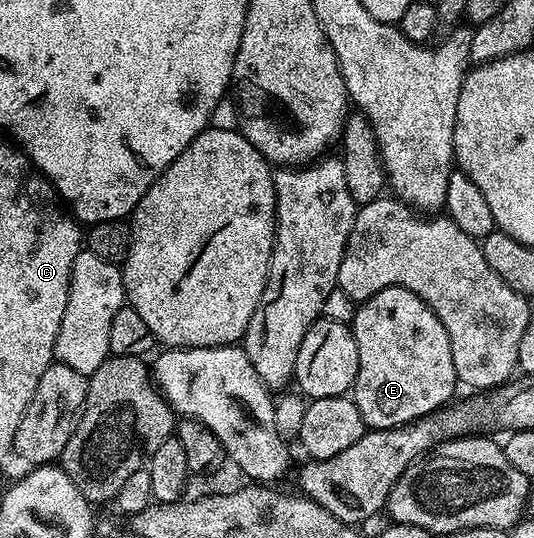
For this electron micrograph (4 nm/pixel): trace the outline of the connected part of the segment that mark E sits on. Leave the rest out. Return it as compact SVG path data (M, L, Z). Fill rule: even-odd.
M399 284L390 288L382 288L382 292L370 296L357 305L356 315L350 325L354 340L358 344L358 376L352 385L350 397L352 403L358 408L358 412L362 412L362 420L368 430L393 430L396 426L406 426L409 422L414 422L417 418L425 418L427 414L433 414L435 410L441 409L453 401L452 393L455 392L456 386L458 387L458 379L455 374L454 352L450 344L450 336L446 332L446 328L442 328L442 320L438 320L438 316L434 316L432 309L414 292L410 292Z

